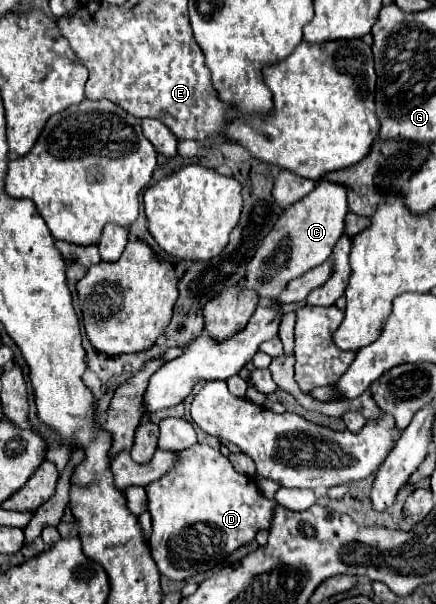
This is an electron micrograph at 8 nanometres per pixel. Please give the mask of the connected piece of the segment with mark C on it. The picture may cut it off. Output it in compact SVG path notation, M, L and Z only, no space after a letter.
M321 180L315 186L315 190L309 196L305 196L305 200L299 200L297 204L283 210L273 230L265 236L263 244L257 248L253 260L249 262L243 288L255 290L259 294L259 300L279 298L291 280L303 276L307 270L323 264L331 256L337 240L343 234L345 216L347 216L345 186Z

